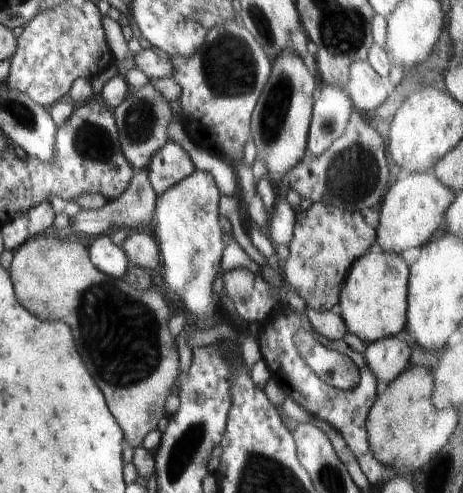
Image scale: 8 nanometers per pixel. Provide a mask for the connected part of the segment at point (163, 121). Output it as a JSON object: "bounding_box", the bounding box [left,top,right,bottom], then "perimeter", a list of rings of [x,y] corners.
{"bounding_box":[112,81,173,171],"perimeter":[[[149,81],[143,89],[138,90],[131,87],[126,98],[112,110],[123,155],[135,171],[141,171],[143,167],[148,167],[150,159],[169,140],[166,127],[173,118],[172,109],[154,84]]]}

